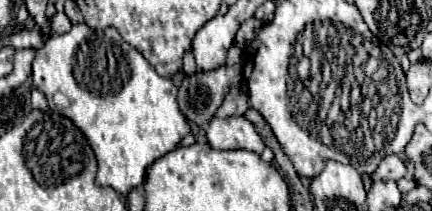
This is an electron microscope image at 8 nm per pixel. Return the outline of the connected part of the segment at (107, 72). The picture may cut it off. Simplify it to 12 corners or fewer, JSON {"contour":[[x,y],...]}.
{"contour":[[72,25],[34,87],[98,159],[142,187],[190,133],[176,85],[114,31]]}

